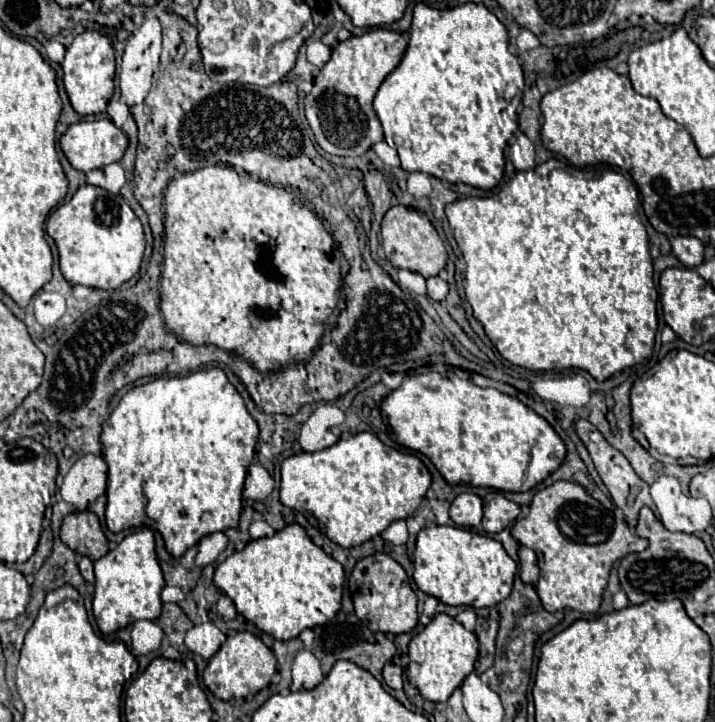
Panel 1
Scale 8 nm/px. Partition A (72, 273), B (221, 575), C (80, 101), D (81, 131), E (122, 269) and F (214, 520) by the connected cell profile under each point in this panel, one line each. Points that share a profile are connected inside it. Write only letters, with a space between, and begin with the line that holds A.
A E
B
C
D
F

